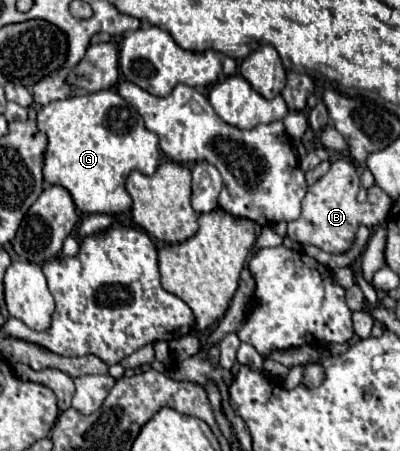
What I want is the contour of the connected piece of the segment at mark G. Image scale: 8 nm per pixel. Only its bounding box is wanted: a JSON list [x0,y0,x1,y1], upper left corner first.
[38,90,160,214]

